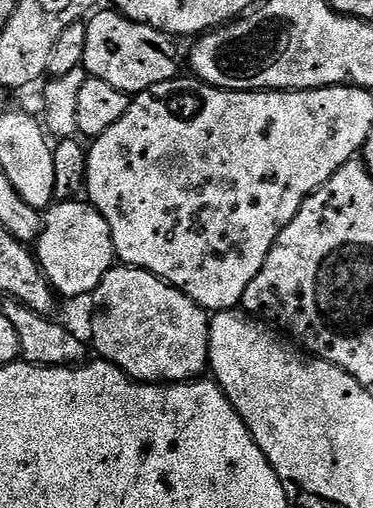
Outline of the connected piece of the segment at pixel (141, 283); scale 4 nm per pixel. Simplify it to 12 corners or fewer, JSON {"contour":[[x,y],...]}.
{"contour":[[114,265],[91,346],[138,383],[209,370],[209,312]]}

